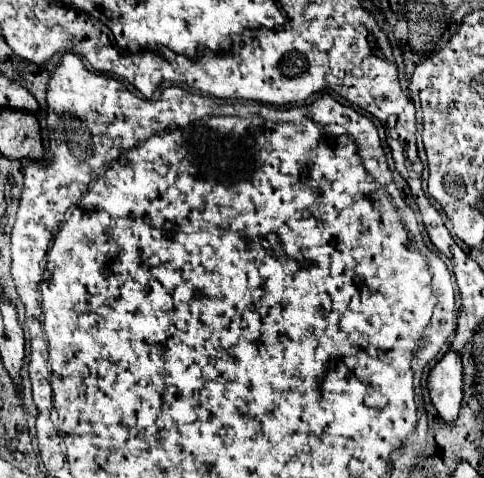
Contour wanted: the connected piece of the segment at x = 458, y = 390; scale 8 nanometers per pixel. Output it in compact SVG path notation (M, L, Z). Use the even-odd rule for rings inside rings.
M449 350L429 372L431 402L443 420L455 420L463 400L463 366L455 350Z

